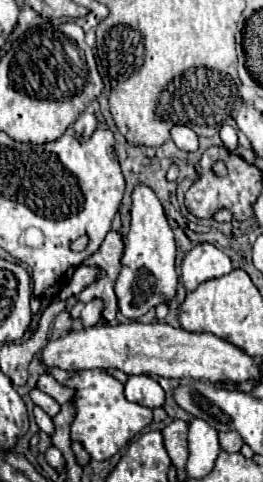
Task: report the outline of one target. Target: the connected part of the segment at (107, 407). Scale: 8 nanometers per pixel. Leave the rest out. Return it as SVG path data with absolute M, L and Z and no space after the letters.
M60 368L48 370L60 384L76 388L74 404L78 408L76 420L72 422L72 440L80 442L94 460L108 460L120 448L124 448L136 434L152 422L152 410L140 404L132 404L124 398L124 386L108 376L104 370L82 370L66 372Z

